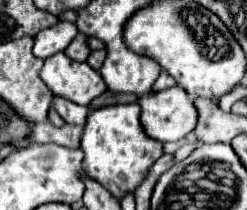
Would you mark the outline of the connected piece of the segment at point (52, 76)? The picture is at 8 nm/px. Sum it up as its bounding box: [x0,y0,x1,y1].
[41,53,107,105]

